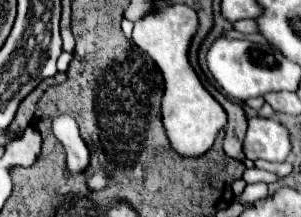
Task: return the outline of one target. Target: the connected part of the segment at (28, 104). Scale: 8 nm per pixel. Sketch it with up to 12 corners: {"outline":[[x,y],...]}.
{"outline":[[54,78],[44,80],[20,106],[20,134],[34,114],[34,106],[52,84]]}

